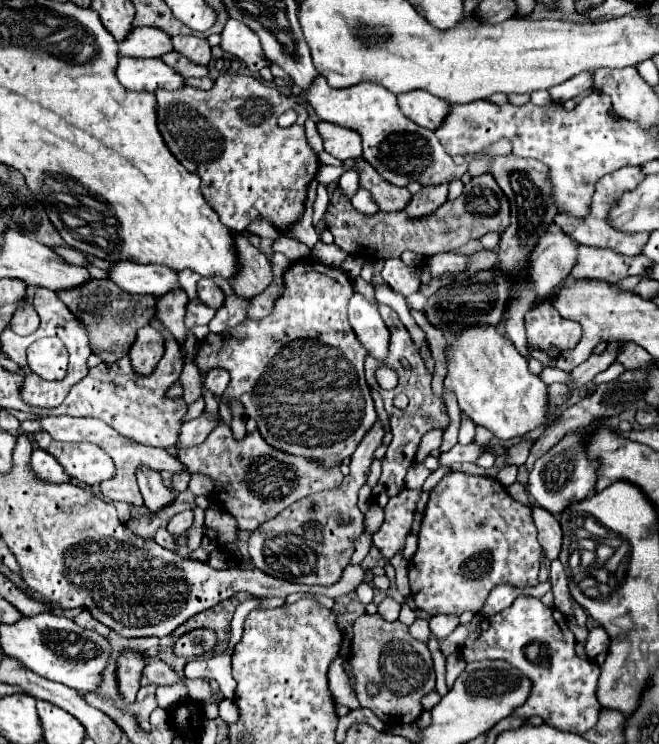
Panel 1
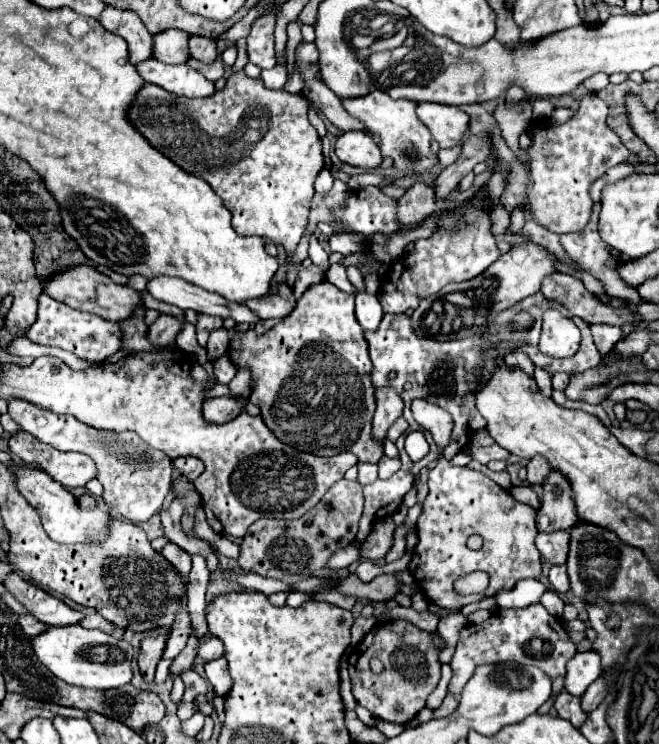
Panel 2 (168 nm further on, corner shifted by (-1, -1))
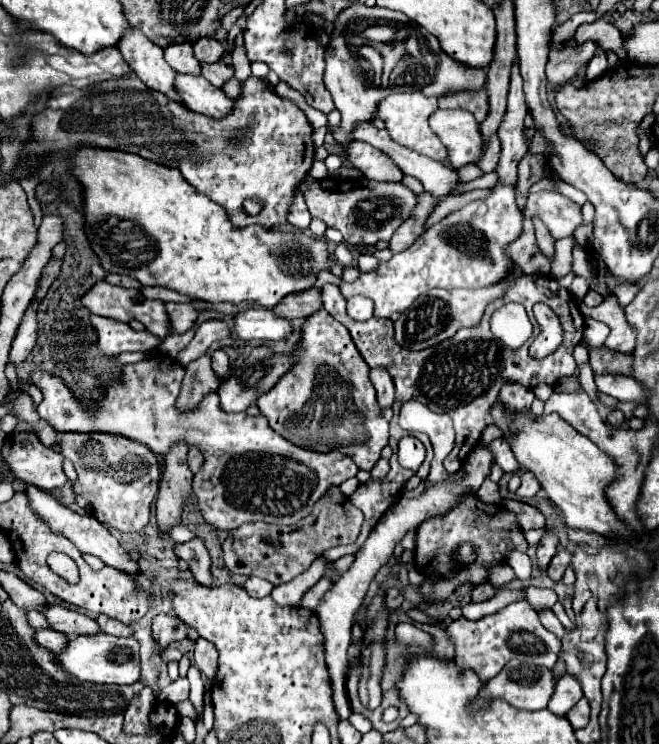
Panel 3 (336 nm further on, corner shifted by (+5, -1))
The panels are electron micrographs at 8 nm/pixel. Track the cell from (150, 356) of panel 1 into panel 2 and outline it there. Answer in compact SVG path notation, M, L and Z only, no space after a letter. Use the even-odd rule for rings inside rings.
M162 313L162 315L148 327L148 341L150 341L154 347L162 349L162 347L170 345L170 341L176 339L178 331L180 331L180 321L174 319L174 317L170 317L170 315L164 315L164 313Z

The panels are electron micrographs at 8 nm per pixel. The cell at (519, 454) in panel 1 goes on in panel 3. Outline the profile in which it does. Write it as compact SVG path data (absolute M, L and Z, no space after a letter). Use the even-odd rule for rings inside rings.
M486 479L482 483L482 487L476 491L476 497L480 501L484 501L484 503L490 503L490 505L500 505L500 501L502 501L500 495L498 495L498 485L494 481L490 481L490 479Z

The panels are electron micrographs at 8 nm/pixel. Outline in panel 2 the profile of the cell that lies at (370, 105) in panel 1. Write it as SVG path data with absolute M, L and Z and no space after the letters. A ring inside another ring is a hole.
M372 91L364 97L354 99L340 99L342 107L356 119L360 119L366 127L366 131L380 139L380 153L384 159L392 159L392 167L398 171L398 175L416 175L428 169L434 169L438 165L438 143L432 141L432 135L428 127L416 117L414 109L416 103L408 99L392 99L384 91Z

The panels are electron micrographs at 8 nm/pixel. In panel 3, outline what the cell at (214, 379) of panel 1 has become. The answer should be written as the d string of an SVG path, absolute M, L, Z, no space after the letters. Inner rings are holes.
M218 349L218 351L212 353L212 369L214 369L214 373L216 373L218 377L224 377L224 375L228 373L230 361L228 361L228 355L226 355L222 349Z

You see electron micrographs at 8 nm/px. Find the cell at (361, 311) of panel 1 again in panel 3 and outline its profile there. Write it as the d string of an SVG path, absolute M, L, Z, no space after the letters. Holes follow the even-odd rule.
M350 297L346 301L346 311L352 319L356 321L366 321L372 317L372 311L374 311L374 303L366 297Z

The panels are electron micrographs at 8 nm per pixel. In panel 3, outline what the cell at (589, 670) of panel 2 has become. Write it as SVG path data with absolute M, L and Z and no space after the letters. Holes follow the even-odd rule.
M564 675L556 681L556 691L548 703L548 709L556 715L566 715L582 699L582 687L572 675Z

